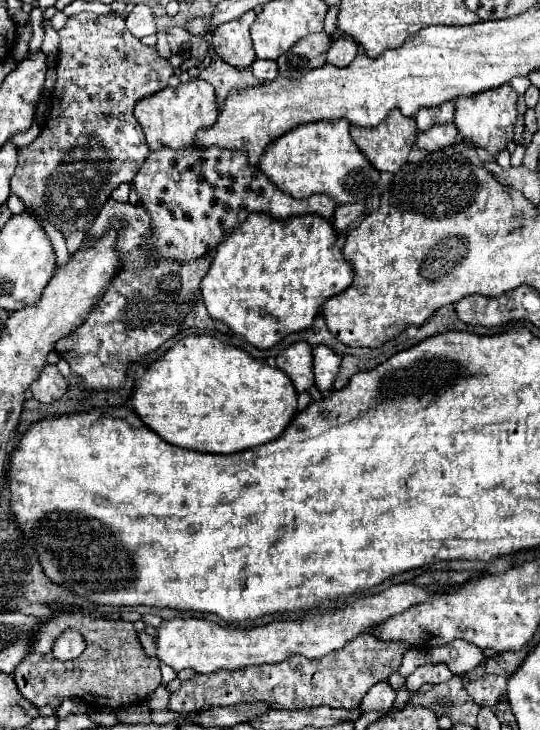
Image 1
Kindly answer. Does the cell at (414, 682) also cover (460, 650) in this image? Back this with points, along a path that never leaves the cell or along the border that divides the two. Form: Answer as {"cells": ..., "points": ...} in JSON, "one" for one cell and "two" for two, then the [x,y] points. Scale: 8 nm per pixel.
{"cells":"two","points":[[406,678],[420,665],[425,664],[447,665],[448,669],[455,676]]}

